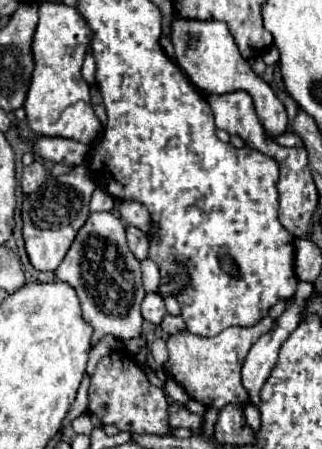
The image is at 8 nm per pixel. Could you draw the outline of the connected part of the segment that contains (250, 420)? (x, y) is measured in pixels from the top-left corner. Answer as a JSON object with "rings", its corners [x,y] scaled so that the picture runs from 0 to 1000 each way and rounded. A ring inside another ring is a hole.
{"rings":[[[780,898],[758,904],[758,927],[764,942],[792,964],[807,955],[807,918],[804,911]]]}

